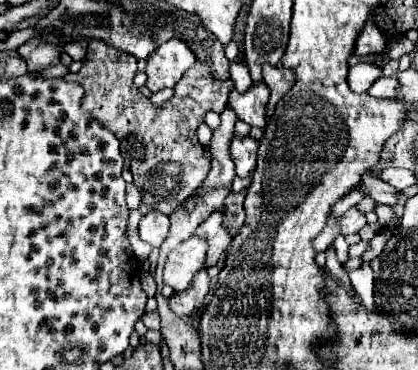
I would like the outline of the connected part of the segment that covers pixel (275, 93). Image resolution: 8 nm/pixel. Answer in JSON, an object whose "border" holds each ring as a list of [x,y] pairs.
{"border":[[[262,66],[262,76],[266,80],[266,84],[270,86],[270,102],[266,106],[266,116],[274,114],[274,106],[276,102],[292,88],[294,84],[294,72],[288,68],[276,68],[276,66]]]}

